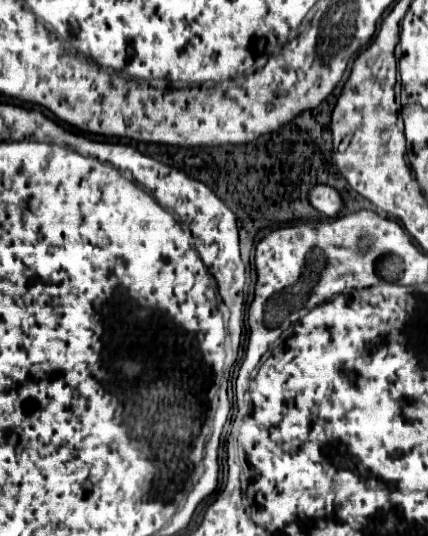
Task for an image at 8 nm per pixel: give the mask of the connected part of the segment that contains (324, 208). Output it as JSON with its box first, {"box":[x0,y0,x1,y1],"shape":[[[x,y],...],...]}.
{"box":[308,184,342,218],"shape":[[[316,184],[316,186],[312,186],[312,188],[308,190],[308,198],[310,198],[310,204],[312,204],[320,214],[330,216],[330,218],[338,216],[340,208],[342,208],[342,198],[340,198],[340,194],[338,194],[334,188],[326,186],[326,184]]]}

